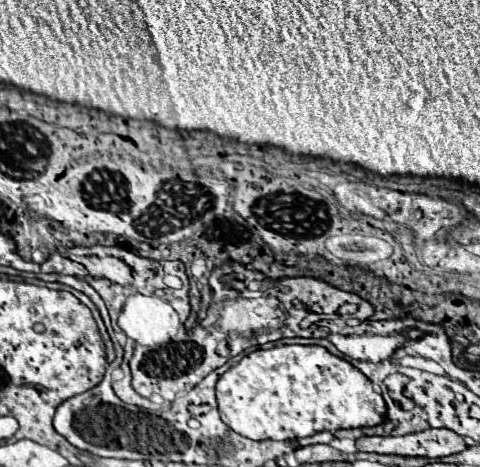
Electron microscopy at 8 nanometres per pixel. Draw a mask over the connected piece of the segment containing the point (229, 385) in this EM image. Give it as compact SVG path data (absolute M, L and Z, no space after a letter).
M276 345L272 349L256 349L242 357L242 361L230 367L216 383L216 399L222 421L236 433L260 441L292 441L308 437L318 431L336 431L350 427L380 425L386 415L386 405L380 393L376 393L370 379L352 363L332 355L320 345Z

